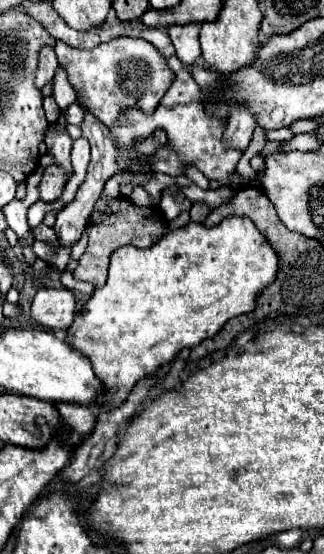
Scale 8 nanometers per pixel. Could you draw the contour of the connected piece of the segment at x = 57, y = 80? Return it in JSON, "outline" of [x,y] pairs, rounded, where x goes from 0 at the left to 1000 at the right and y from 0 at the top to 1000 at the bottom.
{"outline":[[[179,121],[173,125],[173,135],[167,135],[167,179],[219,181],[231,173],[235,166],[216,150],[210,150],[210,139],[204,139],[198,121]]]}

